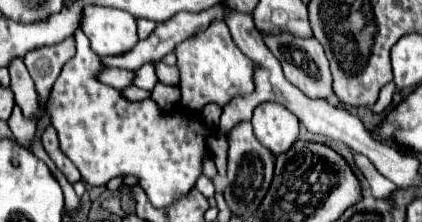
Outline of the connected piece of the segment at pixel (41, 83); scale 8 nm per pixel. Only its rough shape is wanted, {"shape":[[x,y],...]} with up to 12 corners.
{"shape":[[74,37],[24,57],[40,107],[74,55]]}

